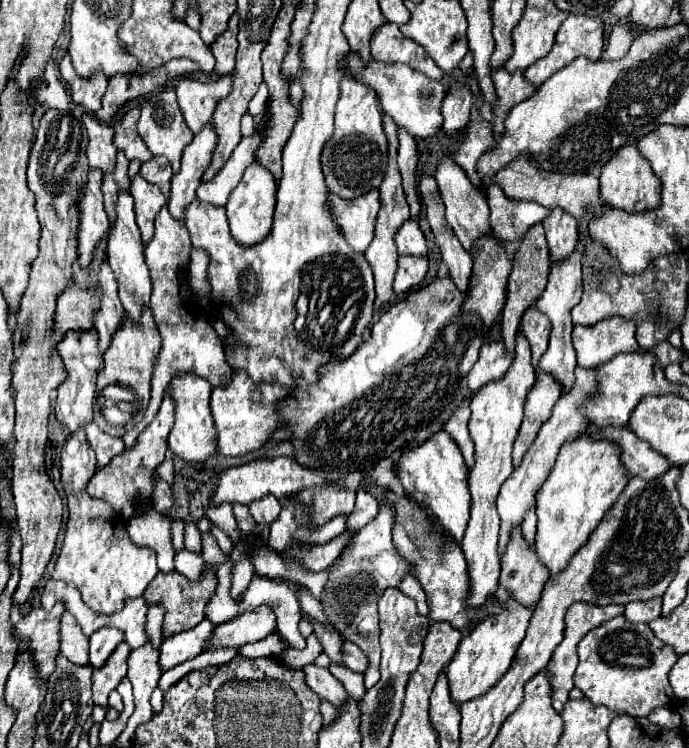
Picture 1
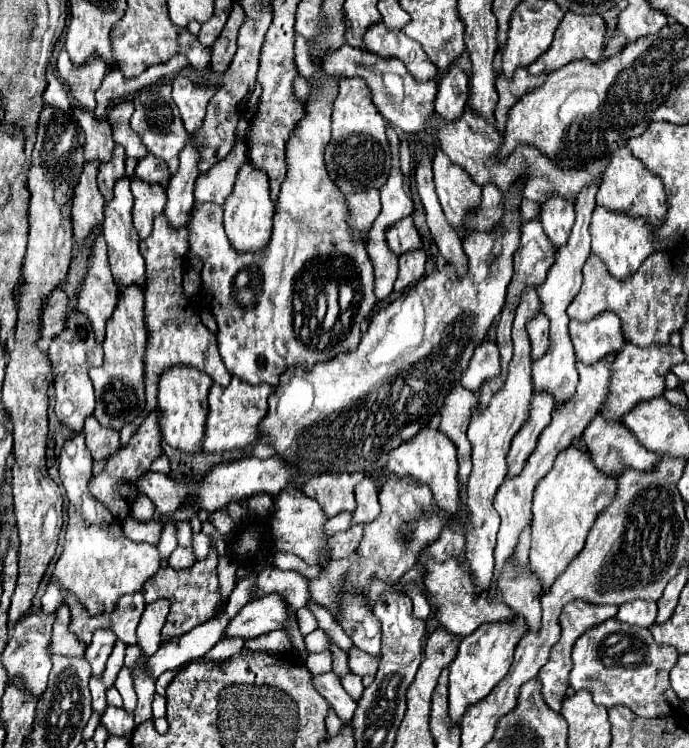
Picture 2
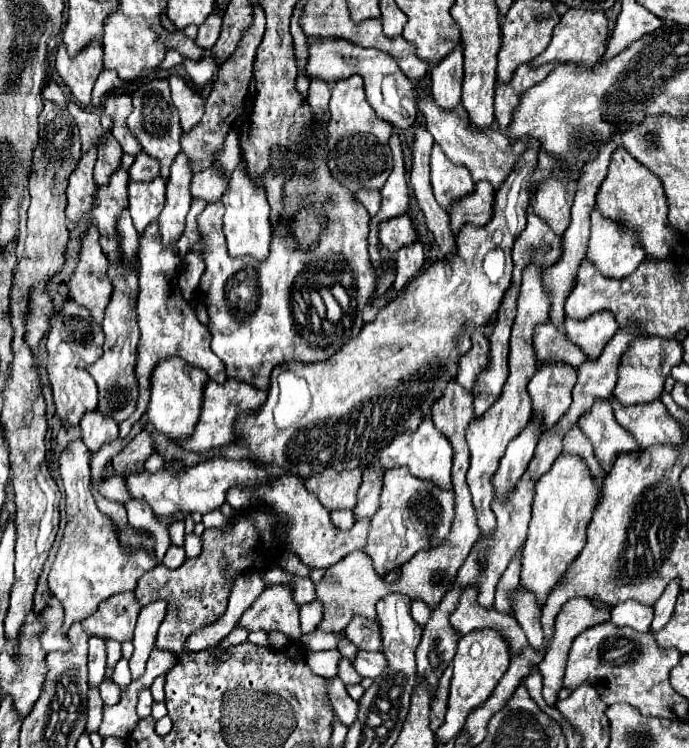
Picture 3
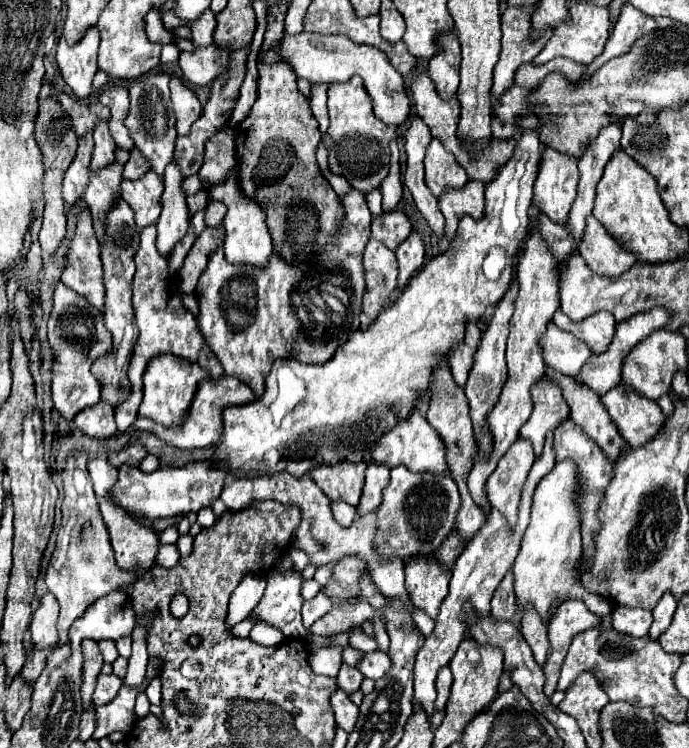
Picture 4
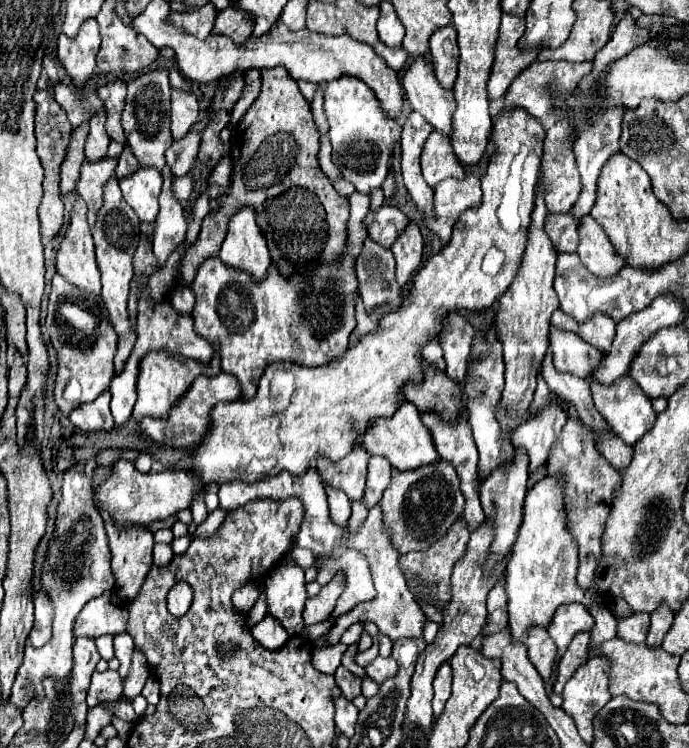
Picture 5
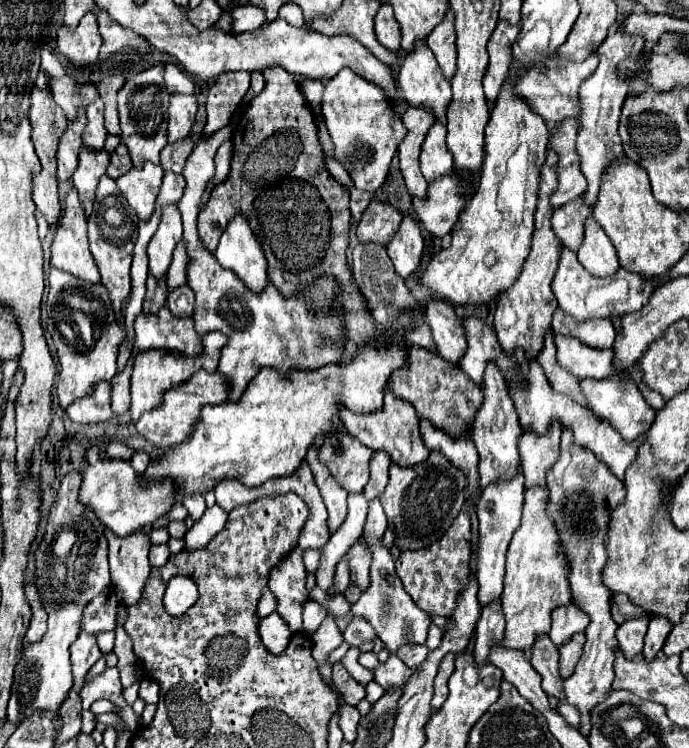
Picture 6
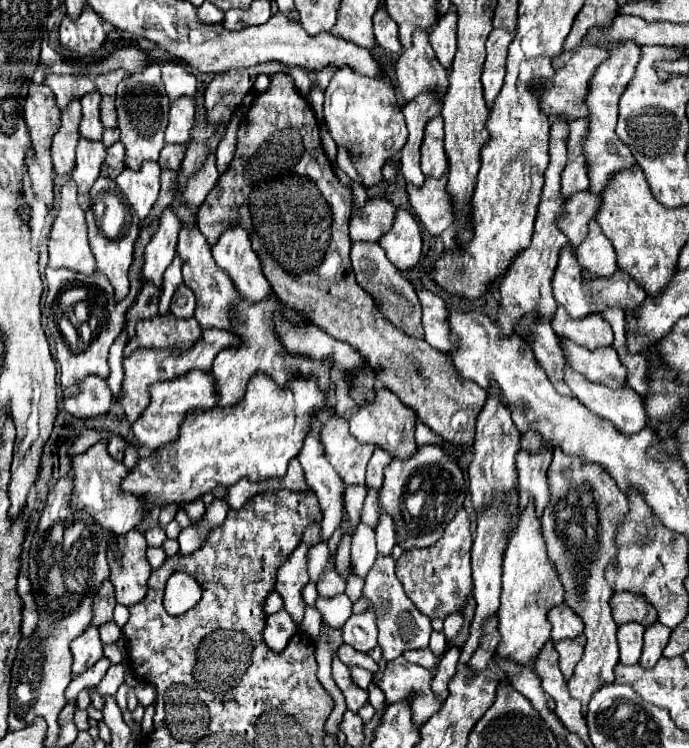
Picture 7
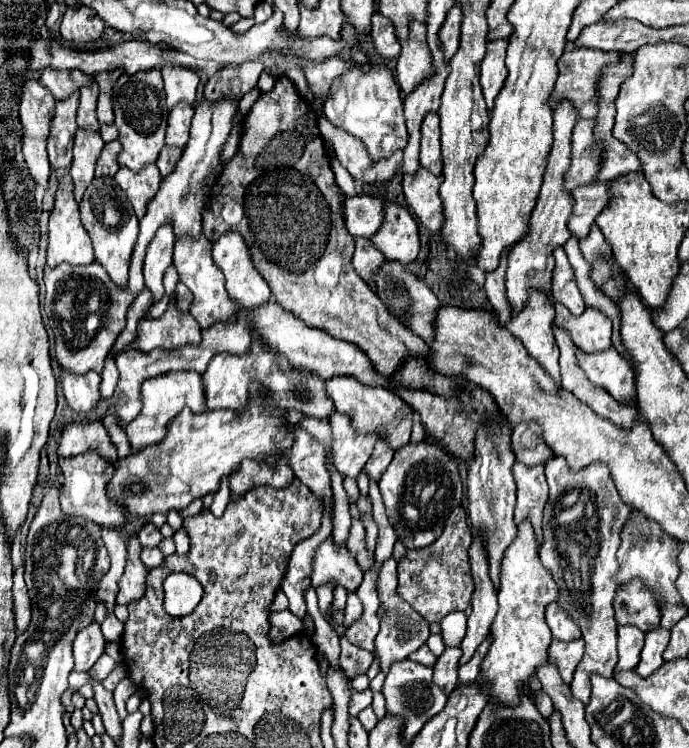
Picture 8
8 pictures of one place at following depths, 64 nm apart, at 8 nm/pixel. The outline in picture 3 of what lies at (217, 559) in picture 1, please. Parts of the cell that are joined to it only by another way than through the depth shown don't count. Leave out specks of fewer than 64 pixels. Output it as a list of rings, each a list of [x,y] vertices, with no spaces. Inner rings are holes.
[[[186,534],[184,550],[186,550],[188,558],[196,558],[200,554],[200,538],[196,534]]]

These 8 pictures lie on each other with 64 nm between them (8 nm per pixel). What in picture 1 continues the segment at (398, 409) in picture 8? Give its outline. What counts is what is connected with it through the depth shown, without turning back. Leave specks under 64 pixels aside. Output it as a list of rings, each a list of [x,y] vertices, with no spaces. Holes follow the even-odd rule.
[[[442,430],[426,438],[414,448],[402,450],[396,462],[398,478],[406,492],[414,494],[414,500],[426,504],[438,522],[448,530],[448,534],[460,544],[470,512],[470,492],[468,492],[468,470],[456,442]]]

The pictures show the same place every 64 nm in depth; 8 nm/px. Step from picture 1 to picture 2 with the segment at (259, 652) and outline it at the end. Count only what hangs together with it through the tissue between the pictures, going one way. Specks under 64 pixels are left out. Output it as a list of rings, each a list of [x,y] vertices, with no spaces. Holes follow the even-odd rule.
[[[280,630],[280,632],[270,632],[262,638],[254,638],[254,640],[246,642],[244,648],[266,650],[266,652],[272,652],[272,654],[286,654],[288,650],[292,650],[292,642],[290,642],[288,634],[284,634],[284,630]]]

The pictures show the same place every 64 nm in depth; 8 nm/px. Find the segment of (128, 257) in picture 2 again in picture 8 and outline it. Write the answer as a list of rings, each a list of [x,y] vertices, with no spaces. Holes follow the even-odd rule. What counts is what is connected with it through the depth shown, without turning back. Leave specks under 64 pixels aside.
[[[76,130],[74,138],[74,160],[70,166],[70,176],[74,180],[74,196],[80,202],[84,190],[90,186],[94,178],[94,166],[96,158],[102,150],[104,142],[100,134],[94,134],[94,130]]]

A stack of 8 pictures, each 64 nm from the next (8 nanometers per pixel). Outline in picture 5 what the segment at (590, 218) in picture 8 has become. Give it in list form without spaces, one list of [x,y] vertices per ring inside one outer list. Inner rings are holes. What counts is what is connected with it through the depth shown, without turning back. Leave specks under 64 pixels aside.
[[[572,212],[546,216],[546,232],[552,238],[558,252],[576,252],[580,242],[578,230],[580,230],[580,224]]]

